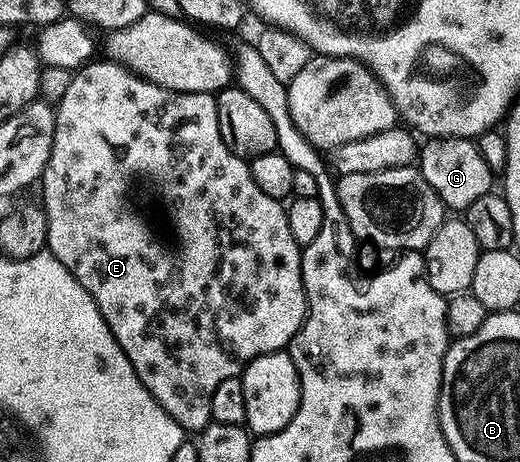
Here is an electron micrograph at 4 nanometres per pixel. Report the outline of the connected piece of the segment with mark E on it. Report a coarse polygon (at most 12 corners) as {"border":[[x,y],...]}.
{"border":[[213,93],[54,108],[51,252],[199,434],[308,299]]}

